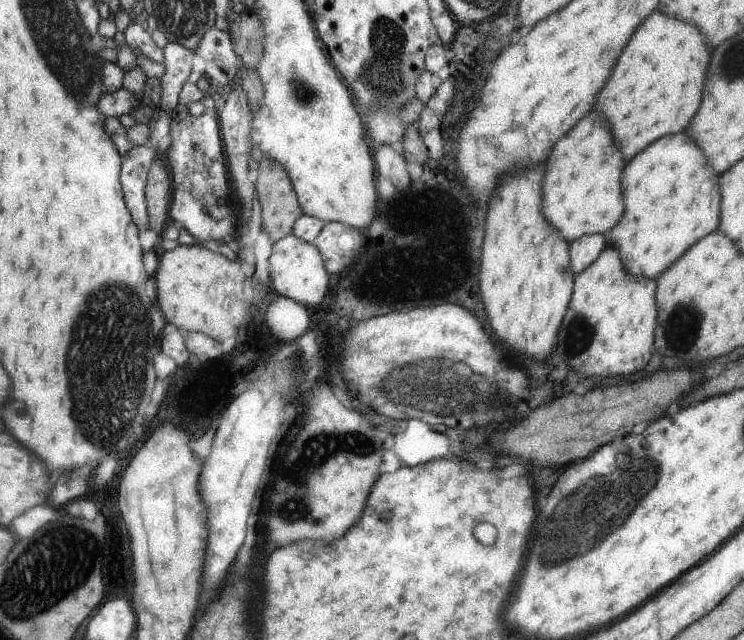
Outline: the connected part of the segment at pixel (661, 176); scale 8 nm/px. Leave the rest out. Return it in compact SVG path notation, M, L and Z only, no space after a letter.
M686 132L664 135L653 140L646 152L638 152L625 168L624 186L625 214L616 227L605 234L608 244L620 249L625 271L636 278L654 279L668 270L694 243L714 232L720 224L720 178L704 156L701 145Z

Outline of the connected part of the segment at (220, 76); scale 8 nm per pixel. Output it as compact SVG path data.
M212 27L198 43L195 53L204 58L207 64L205 76L215 87L220 88L236 80L241 63L228 32Z

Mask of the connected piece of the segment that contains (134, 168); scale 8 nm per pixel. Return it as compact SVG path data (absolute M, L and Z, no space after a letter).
M134 146L122 157L120 186L132 221L143 231L149 229L149 214L145 197L146 176L158 151L152 146Z

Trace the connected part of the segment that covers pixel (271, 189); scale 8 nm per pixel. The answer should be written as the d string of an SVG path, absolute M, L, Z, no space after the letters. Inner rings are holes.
M263 157L259 162L259 170L254 174L255 190L258 192L261 203L261 217L263 224L272 240L279 241L293 232L293 227L304 214L301 203L297 197L297 191L293 187L292 178L287 170L274 159Z

